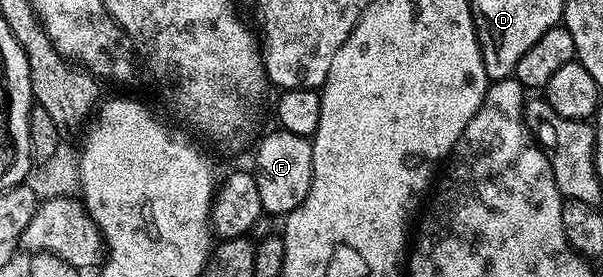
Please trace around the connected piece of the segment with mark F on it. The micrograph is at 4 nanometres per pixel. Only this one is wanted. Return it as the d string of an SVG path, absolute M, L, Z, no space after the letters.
M275 130L269 136L261 135L256 148L256 168L254 175L258 184L259 197L263 211L269 216L283 218L302 203L306 194L310 194L314 158L312 142L309 137L290 134L283 130Z

